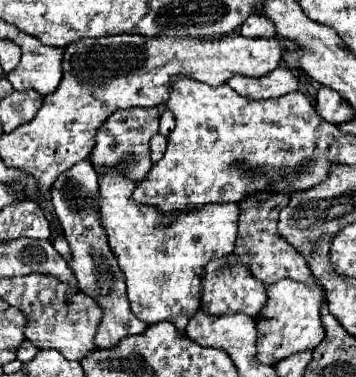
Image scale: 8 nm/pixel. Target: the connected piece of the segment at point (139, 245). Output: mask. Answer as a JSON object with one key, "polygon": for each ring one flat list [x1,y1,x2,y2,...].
{"polygon":[[115,173,99,177,101,225,125,275,131,311,147,325,169,321,179,333,185,333,191,315,201,307,201,279,197,273,211,259,223,257,235,247,239,205,211,203,201,209,177,211,169,223,163,223,165,215,155,207,137,203,133,189,133,181]]}

